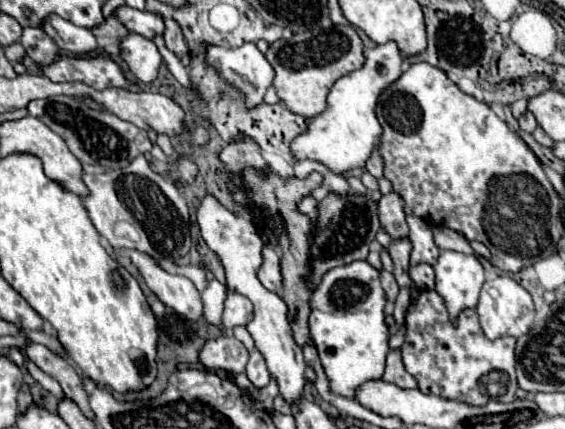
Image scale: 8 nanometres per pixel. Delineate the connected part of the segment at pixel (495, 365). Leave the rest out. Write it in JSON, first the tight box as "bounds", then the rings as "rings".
{"bounds":[401,291,519,407],"rings":[[[421,291],[417,303],[407,309],[405,323],[407,333],[401,347],[403,365],[417,379],[421,393],[455,399],[473,407],[489,401],[509,403],[515,399],[519,387],[515,379],[515,339],[501,337],[489,341],[473,309],[465,309],[455,327],[449,321],[443,299],[435,291]]]}

